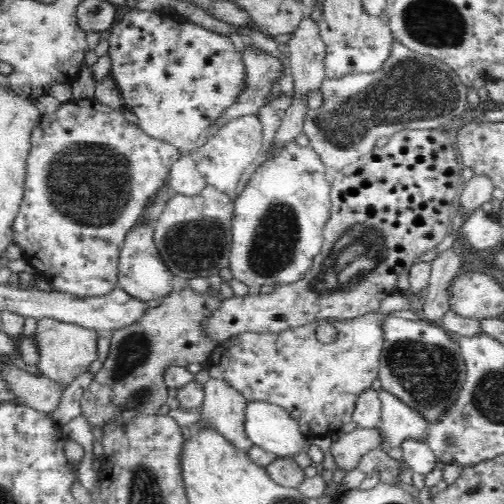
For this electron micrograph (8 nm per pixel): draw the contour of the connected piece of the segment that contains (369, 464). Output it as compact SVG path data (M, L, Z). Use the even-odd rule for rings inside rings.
M384 446L367 452L357 468L366 475L375 476L378 483L394 488L402 487L402 476L406 470L410 471L409 464L396 450L389 454Z

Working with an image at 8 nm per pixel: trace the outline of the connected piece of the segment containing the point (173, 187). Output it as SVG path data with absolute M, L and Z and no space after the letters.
M178 155L169 168L170 193L192 196L200 193L206 186L204 178L196 166L192 155Z

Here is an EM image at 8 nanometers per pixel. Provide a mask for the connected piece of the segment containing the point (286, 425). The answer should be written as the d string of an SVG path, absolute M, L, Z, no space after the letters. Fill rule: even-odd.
M247 401L245 431L254 445L279 457L294 456L307 447L306 436L296 420L285 408L268 401Z

